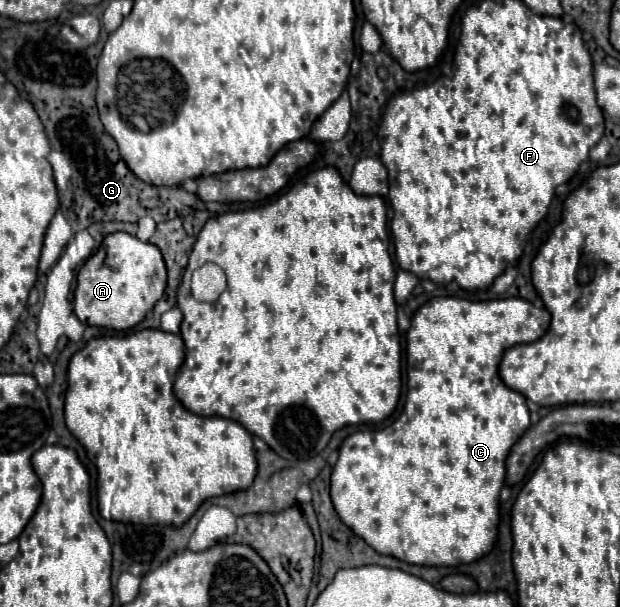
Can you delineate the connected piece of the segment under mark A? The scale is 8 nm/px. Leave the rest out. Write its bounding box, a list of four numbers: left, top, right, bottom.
[74,232,166,330]

